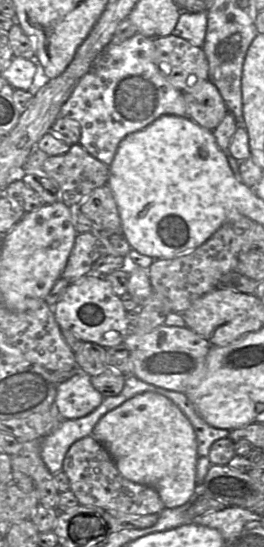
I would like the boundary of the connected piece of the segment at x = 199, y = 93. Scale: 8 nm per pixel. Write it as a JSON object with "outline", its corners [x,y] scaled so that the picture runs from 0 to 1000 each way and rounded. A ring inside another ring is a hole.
{"outline":[[[792,144],[727,163],[693,170],[705,212],[761,232],[811,238],[864,207],[845,177]]]}

